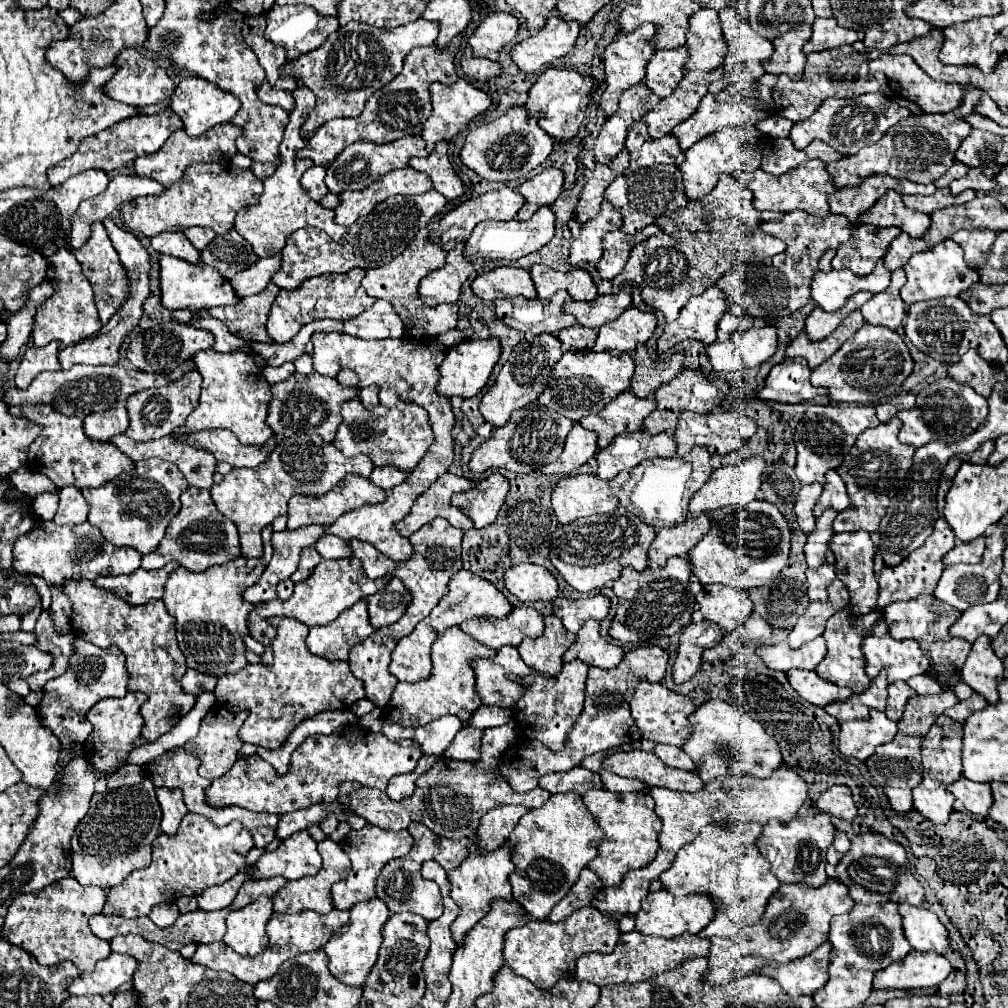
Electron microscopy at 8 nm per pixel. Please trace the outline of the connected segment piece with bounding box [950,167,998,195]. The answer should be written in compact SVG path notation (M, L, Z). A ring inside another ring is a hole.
M978 167L978 169L970 169L966 177L952 181L952 183L950 183L950 191L952 191L952 195L962 193L964 189L994 191L994 189L996 189L996 185L998 185L998 183L994 181L994 177L988 177L988 175L984 173L984 169L980 169L980 167Z

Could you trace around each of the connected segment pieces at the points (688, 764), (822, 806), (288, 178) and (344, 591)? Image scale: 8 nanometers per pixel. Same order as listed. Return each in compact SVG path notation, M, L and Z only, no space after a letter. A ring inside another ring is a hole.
M658 745L654 749L654 753L670 767L678 767L678 769L684 769L684 771L696 771L692 759L680 749L680 747L674 747L674 745Z
M846 785L826 789L818 797L816 807L820 811L824 811L824 813L830 813L830 815L846 819L846 821L852 821L856 817L856 813L858 813L858 807L856 807L856 803L852 799L852 791Z
M298 83L298 89L292 95L296 99L296 107L290 113L290 123L286 125L286 133L284 133L284 139L280 143L282 163L278 165L278 171L274 175L264 179L264 193L260 197L260 203L256 207L240 209L238 215L236 215L236 221L234 221L234 229L254 247L258 257L272 257L272 255L280 253L284 243L286 243L286 237L290 233L294 233L296 229L306 227L306 225L312 225L312 227L318 227L318 229L326 231L336 241L340 241L348 231L348 227L338 225L334 221L332 209L320 207L300 187L300 177L304 175L306 169L312 167L312 163L310 163L310 159L298 159L296 151L298 151L298 147L308 143L308 139L302 135L302 125L304 125L308 113L312 111L312 107L314 107L314 93L310 89L306 89L302 83Z
M356 557L322 559L308 579L304 579L304 581L294 585L294 595L290 599L286 599L286 601L276 599L276 601L254 605L252 619L250 619L250 635L254 639L262 641L266 647L270 647L270 639L274 635L274 627L268 623L266 617L272 617L272 615L292 617L292 619L298 619L298 621L306 623L308 627L326 625L326 623L334 621L342 611L350 609L358 599L368 597L368 595L376 593L378 589L382 589L386 583L390 583L390 579L392 579L392 575L386 575L382 579L368 579L364 575L362 561L356 559Z

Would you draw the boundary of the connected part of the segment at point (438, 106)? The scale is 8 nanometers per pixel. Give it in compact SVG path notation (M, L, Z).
M458 79L454 85L442 85L442 83L432 83L430 85L430 95L432 95L432 107L434 113L432 117L424 123L424 131L420 133L420 137L426 141L428 151L432 151L432 147L436 147L438 141L450 141L458 131L462 131L476 115L484 113L490 105L492 99L486 91L474 87L472 83Z

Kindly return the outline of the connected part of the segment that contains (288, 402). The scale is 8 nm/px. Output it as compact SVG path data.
M316 371L312 375L294 373L286 381L272 385L268 425L272 427L274 435L292 437L298 433L318 433L326 443L332 443L336 429L342 423L340 405L348 399L354 399L356 393L358 391L354 387L342 387L336 379Z

